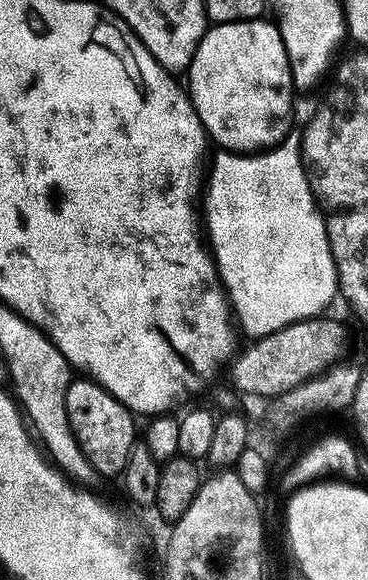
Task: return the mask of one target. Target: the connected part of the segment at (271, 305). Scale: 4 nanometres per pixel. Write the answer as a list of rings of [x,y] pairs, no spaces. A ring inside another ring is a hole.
[[[288,136],[269,150],[253,154],[237,154],[234,152],[219,152],[215,158],[215,167],[210,167],[209,177],[205,182],[205,202],[207,198],[207,214],[205,210],[205,234],[209,239],[209,249],[215,259],[219,271],[219,281],[230,301],[238,325],[248,334],[248,339],[264,338],[266,334],[277,332],[294,322],[304,322],[306,318],[317,318],[334,298],[337,298],[337,283],[339,277],[335,271],[335,261],[331,255],[331,245],[327,239],[327,224],[325,215],[311,194],[311,186],[307,183],[307,171],[303,169],[301,142],[298,137]]]

